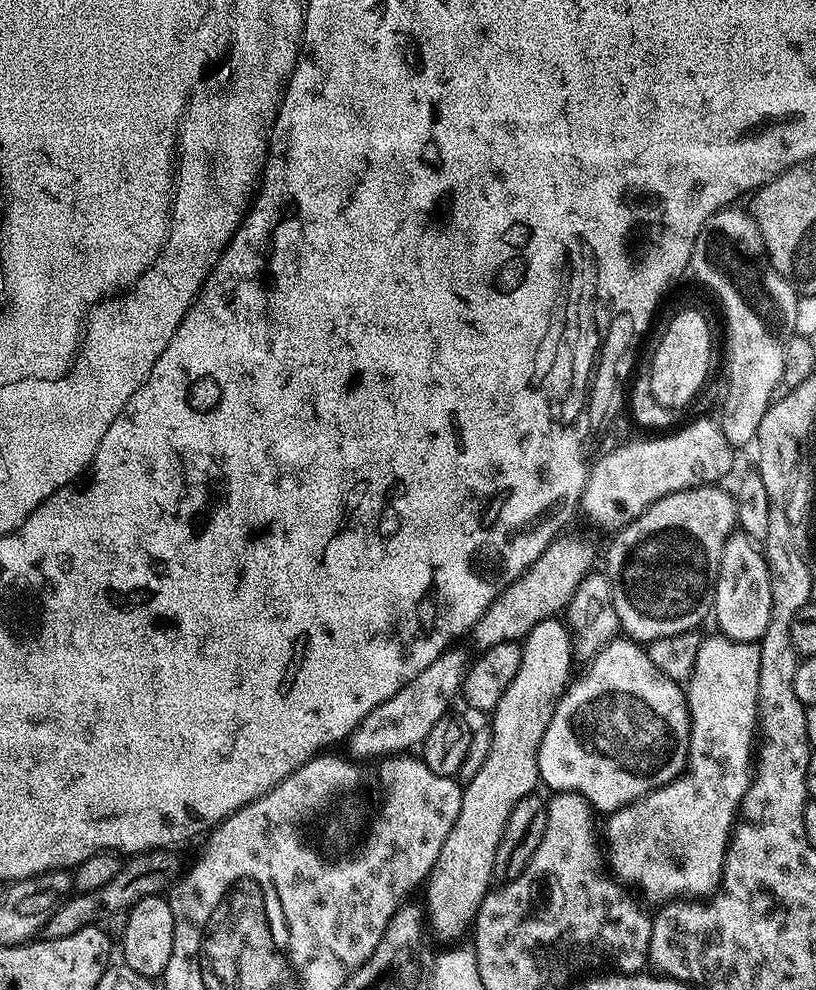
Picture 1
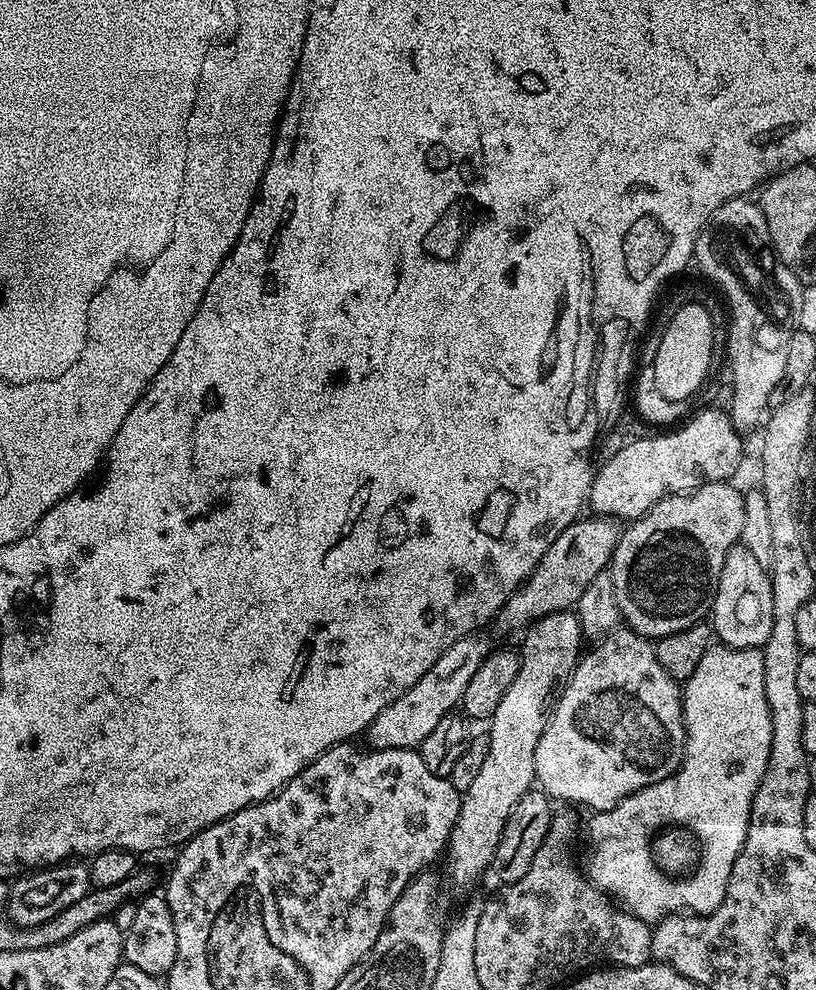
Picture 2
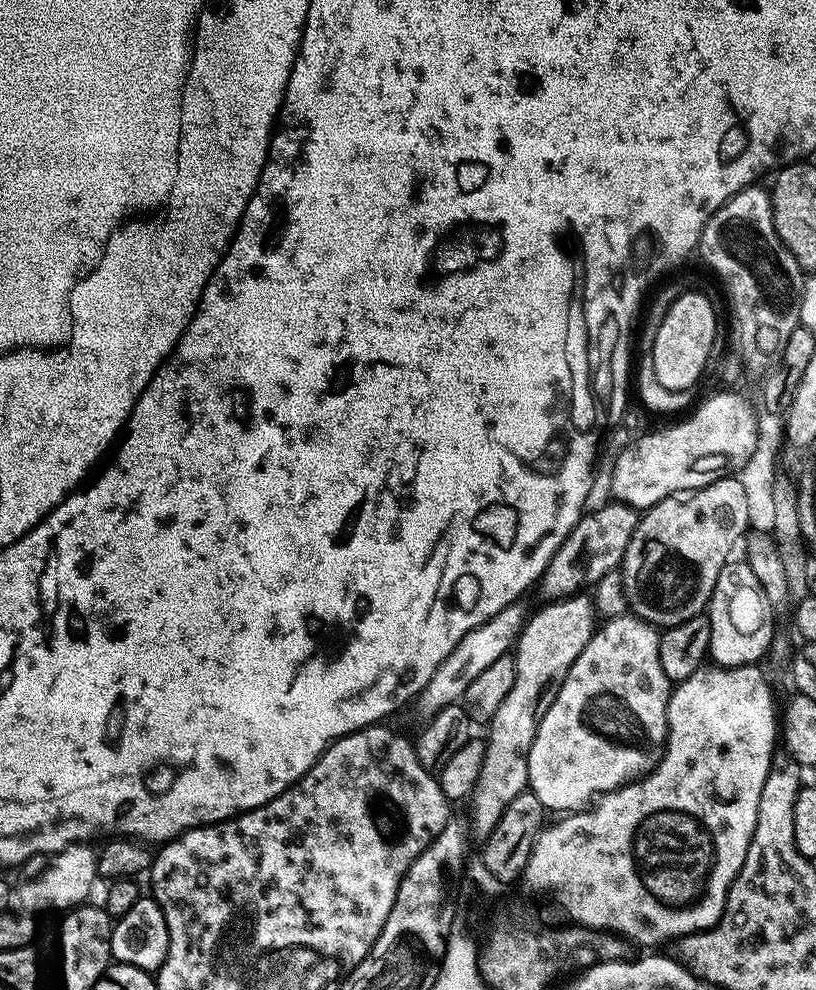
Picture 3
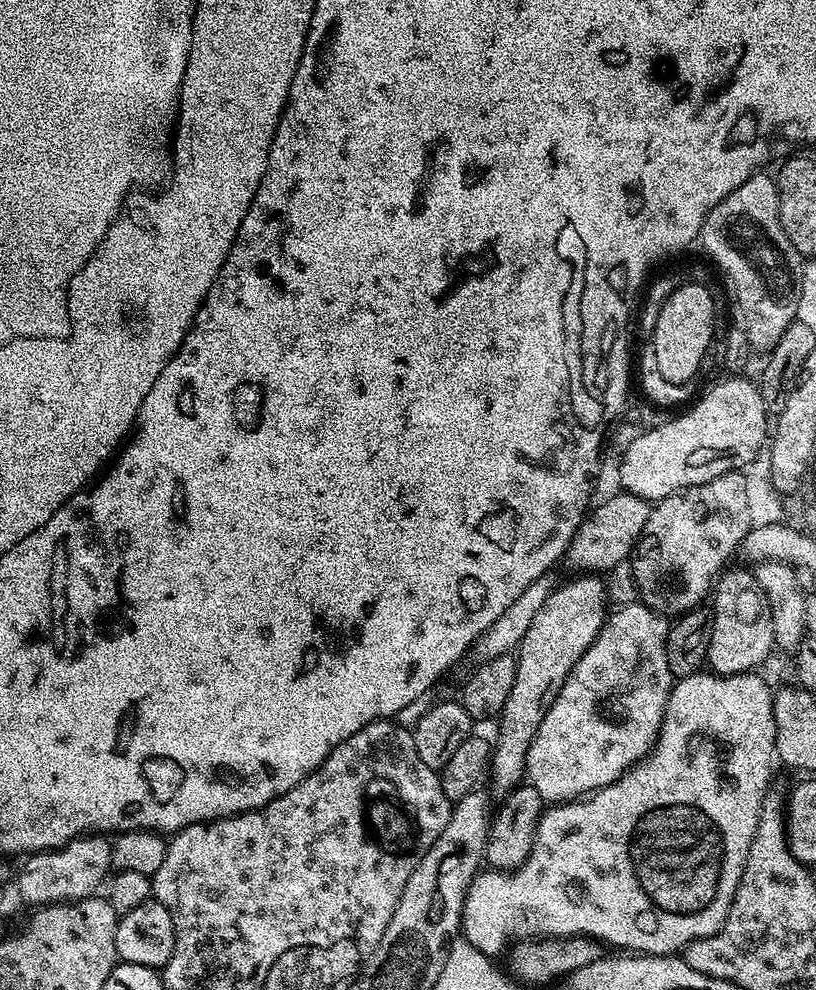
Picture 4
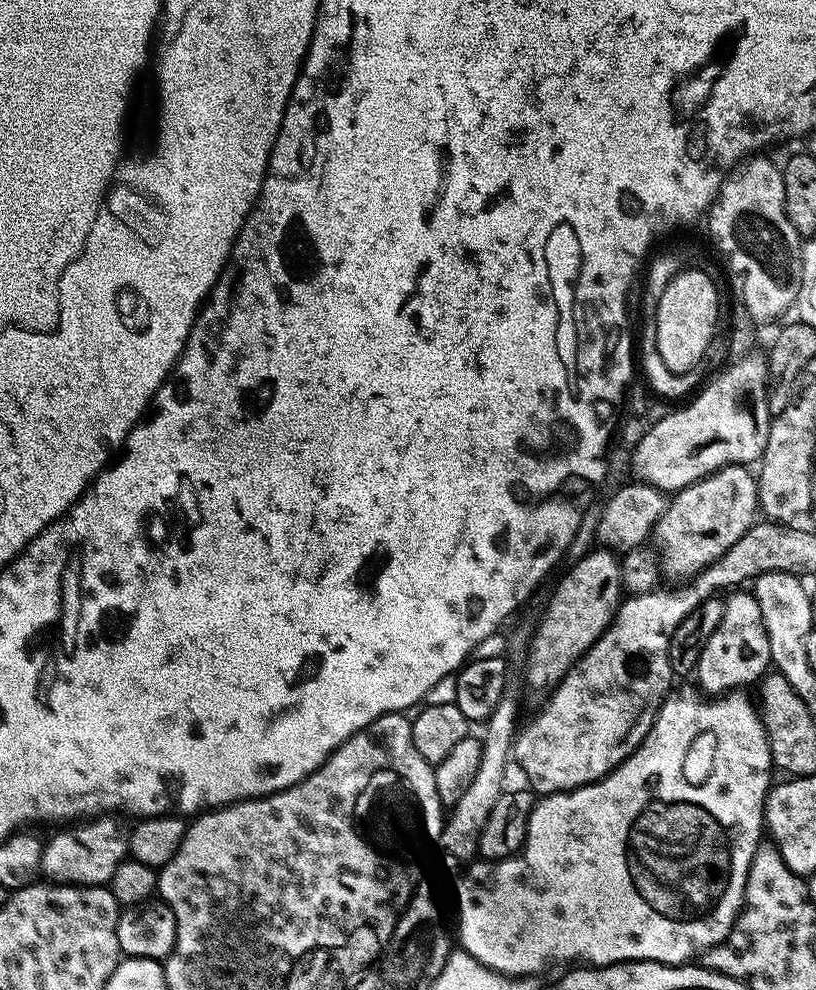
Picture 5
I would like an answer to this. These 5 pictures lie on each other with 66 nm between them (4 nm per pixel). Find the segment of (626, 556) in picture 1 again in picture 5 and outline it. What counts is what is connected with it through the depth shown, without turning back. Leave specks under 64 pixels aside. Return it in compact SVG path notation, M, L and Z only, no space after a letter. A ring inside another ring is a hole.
M727 464L698 482L680 489L667 501L664 513L654 529L660 539L658 561L665 577L676 582L691 581L703 568L709 568L738 542L758 520L760 495L758 480L743 464Z

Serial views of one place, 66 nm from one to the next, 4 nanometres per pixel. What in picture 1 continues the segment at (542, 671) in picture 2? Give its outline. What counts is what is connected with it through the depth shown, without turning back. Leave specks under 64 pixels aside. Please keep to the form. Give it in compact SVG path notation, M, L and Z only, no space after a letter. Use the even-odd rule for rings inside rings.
M553 618L538 622L534 630L525 636L520 644L522 650L522 666L518 666L518 674L514 674L514 682L506 686L506 694L502 694L502 702L490 713L490 754L486 754L486 762L482 762L482 770L474 774L464 785L462 806L458 810L458 818L454 818L454 826L450 834L446 834L446 842L442 842L442 850L434 862L432 872L428 875L428 912L426 908L426 924L440 940L456 942L464 931L473 927L476 912L484 895L490 891L494 877L494 854L498 854L498 842L502 842L502 834L506 830L506 822L510 818L510 810L522 802L522 798L533 795L541 783L538 770L538 750L542 746L542 738L546 734L546 726L550 726L550 718L558 706L558 702L570 683L573 675L572 666L572 633L563 619Z

